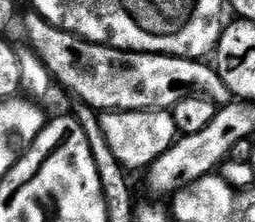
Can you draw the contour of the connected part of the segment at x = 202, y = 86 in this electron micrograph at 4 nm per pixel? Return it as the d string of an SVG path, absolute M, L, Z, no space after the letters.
M36 21L29 27L31 51L53 77L59 88L66 87L78 100L78 104L91 107L98 113L106 111L167 111L184 99L209 99L224 105L235 97L227 89L216 66L199 59L184 59L174 55L152 55L146 51L121 51L106 43L88 43L60 31L44 21Z

